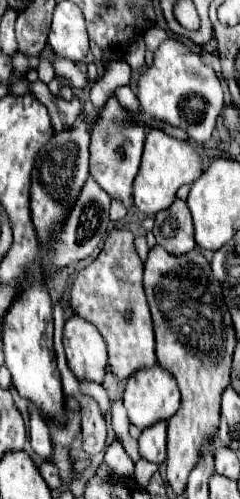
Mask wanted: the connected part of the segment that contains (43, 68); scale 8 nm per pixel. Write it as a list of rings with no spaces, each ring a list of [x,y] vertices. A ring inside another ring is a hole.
[[[47,43],[43,53],[39,55],[39,65],[37,65],[37,73],[39,73],[39,81],[43,83],[49,83],[51,79],[55,79],[55,65],[53,65],[53,49],[51,45]]]

